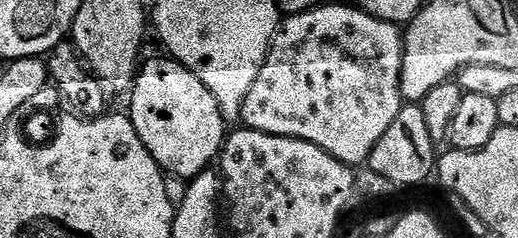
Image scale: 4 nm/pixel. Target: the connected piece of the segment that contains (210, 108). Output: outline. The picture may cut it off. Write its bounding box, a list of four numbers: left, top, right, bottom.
[129,56,229,180]

